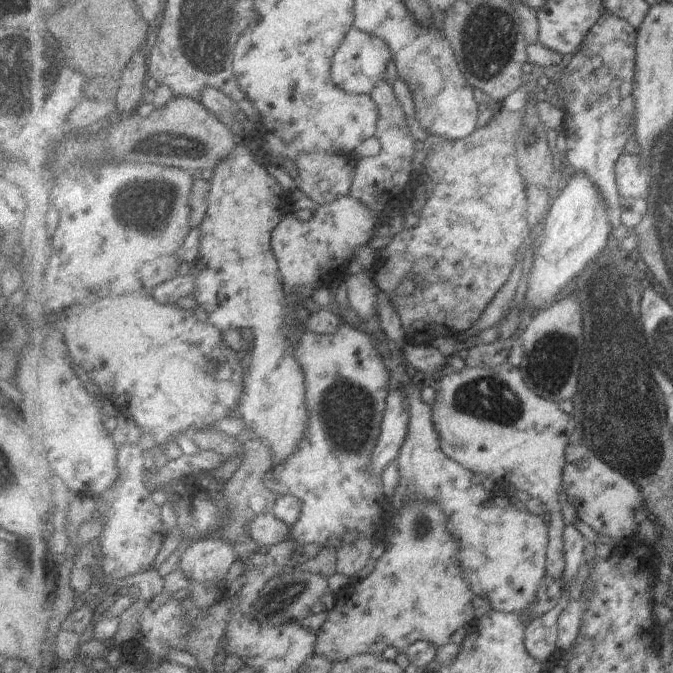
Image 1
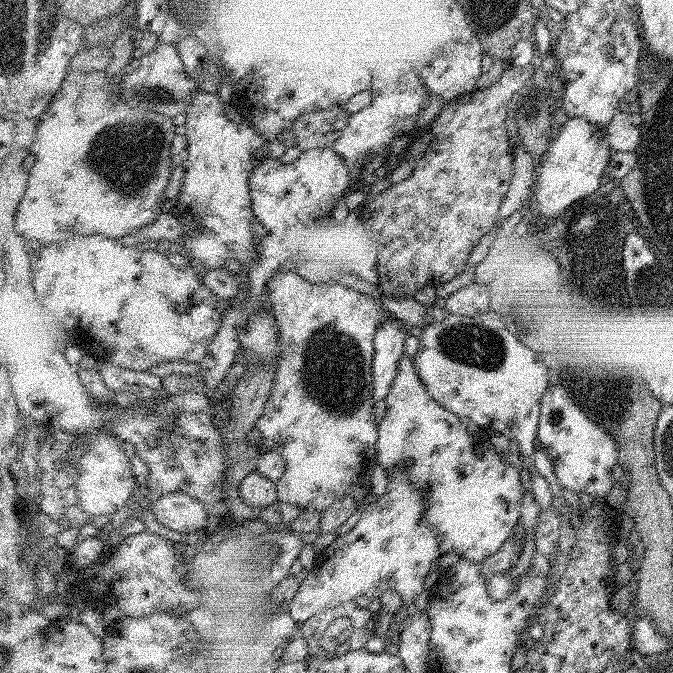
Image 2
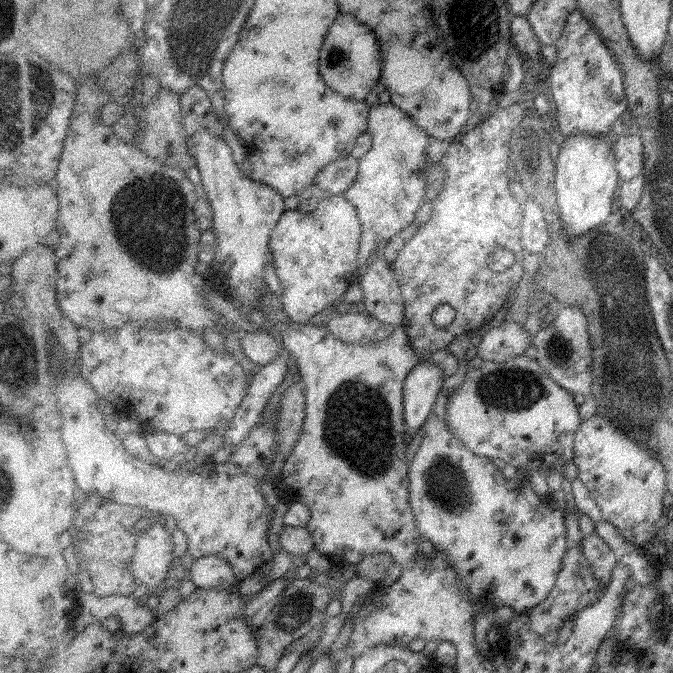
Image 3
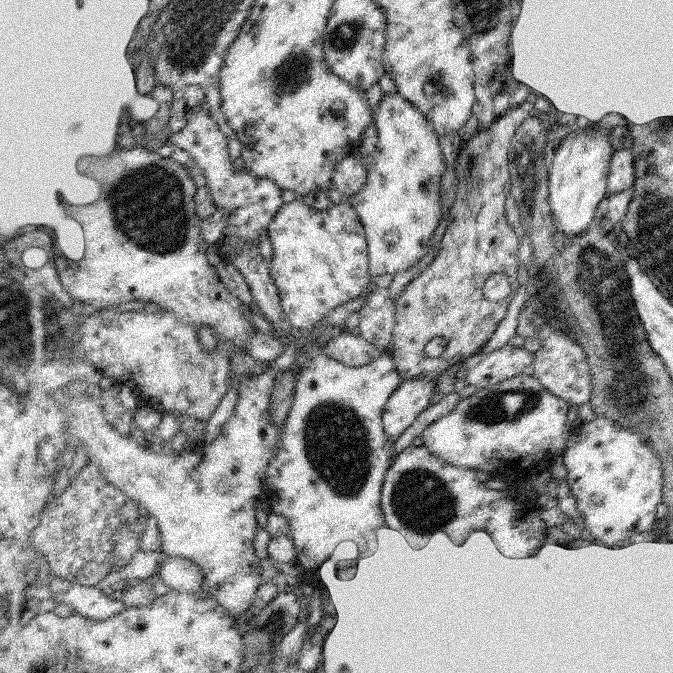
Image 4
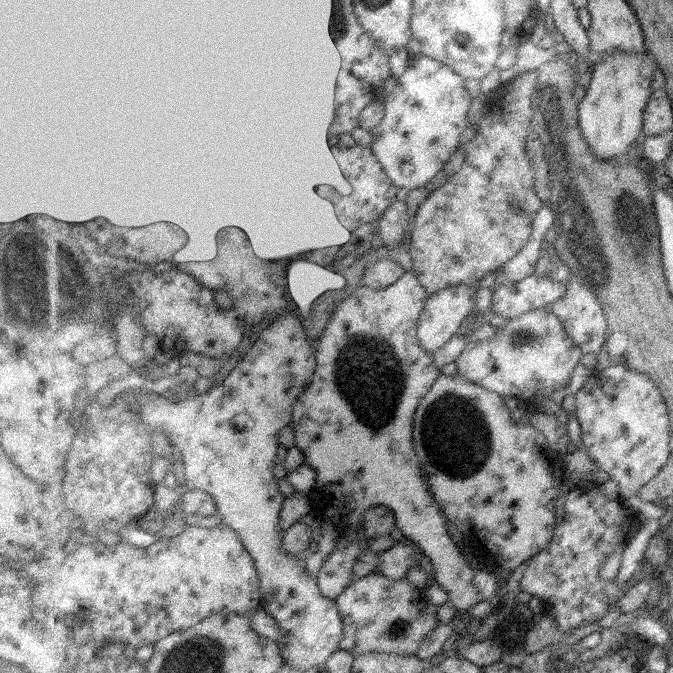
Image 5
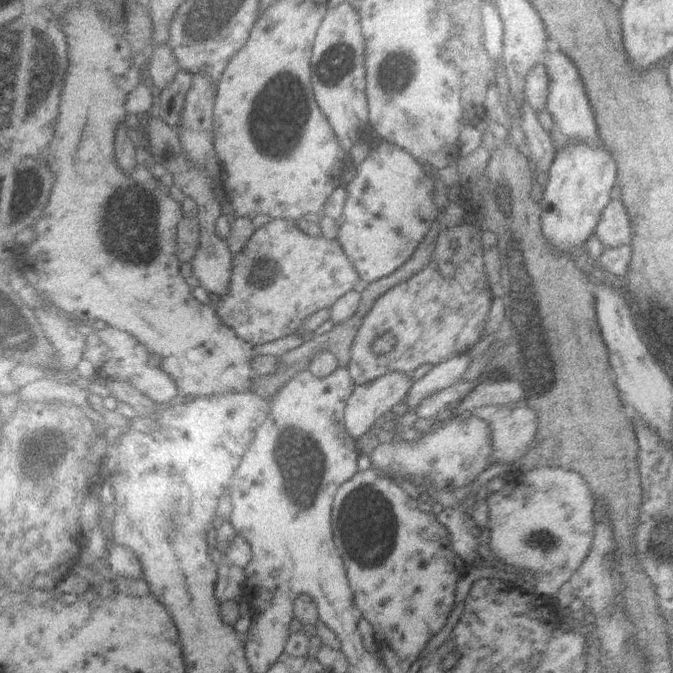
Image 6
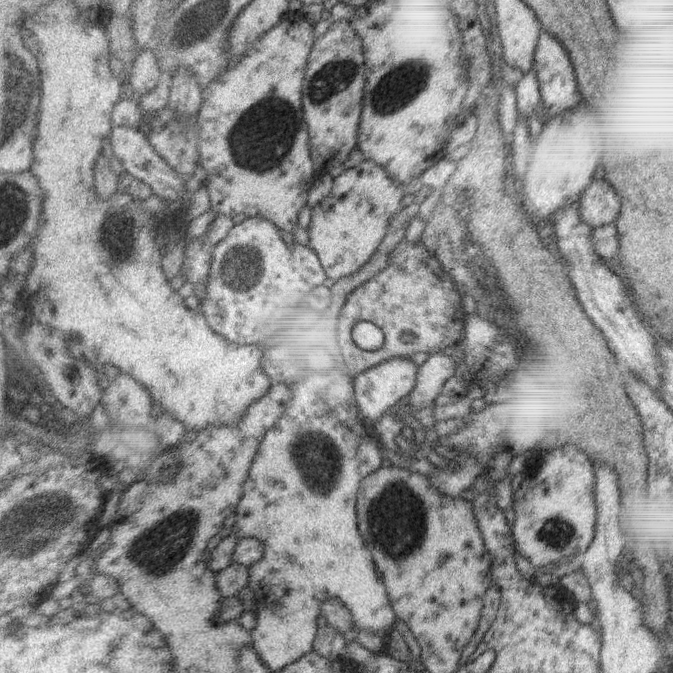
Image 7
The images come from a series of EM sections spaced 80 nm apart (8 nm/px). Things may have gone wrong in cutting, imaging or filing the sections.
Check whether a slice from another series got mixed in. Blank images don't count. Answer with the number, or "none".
none

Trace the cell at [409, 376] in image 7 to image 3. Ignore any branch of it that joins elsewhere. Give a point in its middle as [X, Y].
[423, 386]

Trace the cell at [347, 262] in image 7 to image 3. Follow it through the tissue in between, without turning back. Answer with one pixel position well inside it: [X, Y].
[392, 187]

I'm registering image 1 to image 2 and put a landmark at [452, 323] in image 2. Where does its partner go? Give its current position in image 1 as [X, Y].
[475, 375]

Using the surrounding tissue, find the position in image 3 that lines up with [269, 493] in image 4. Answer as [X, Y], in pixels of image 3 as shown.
[287, 487]

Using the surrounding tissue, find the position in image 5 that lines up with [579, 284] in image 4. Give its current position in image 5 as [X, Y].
[607, 225]

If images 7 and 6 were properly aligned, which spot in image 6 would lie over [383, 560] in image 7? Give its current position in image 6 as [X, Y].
[353, 557]

